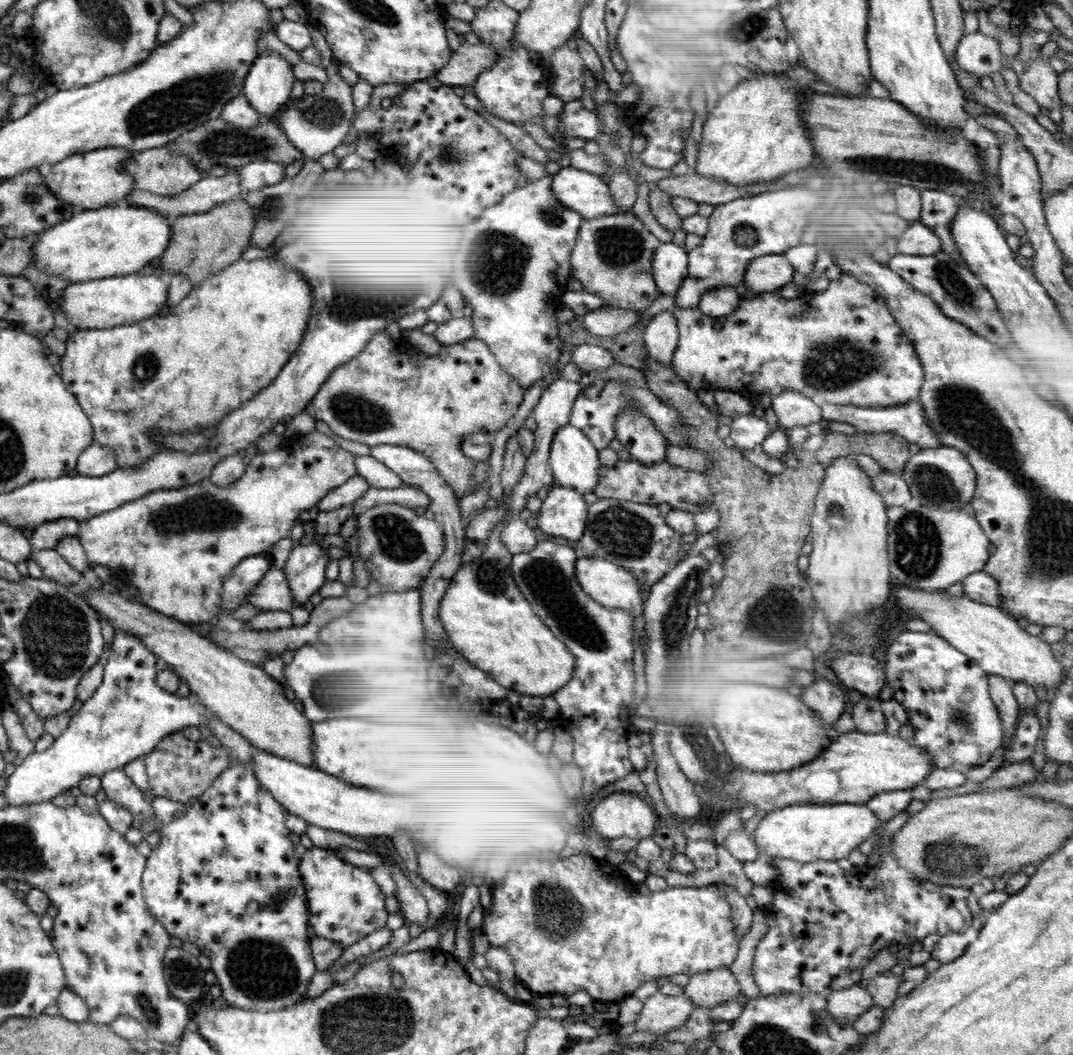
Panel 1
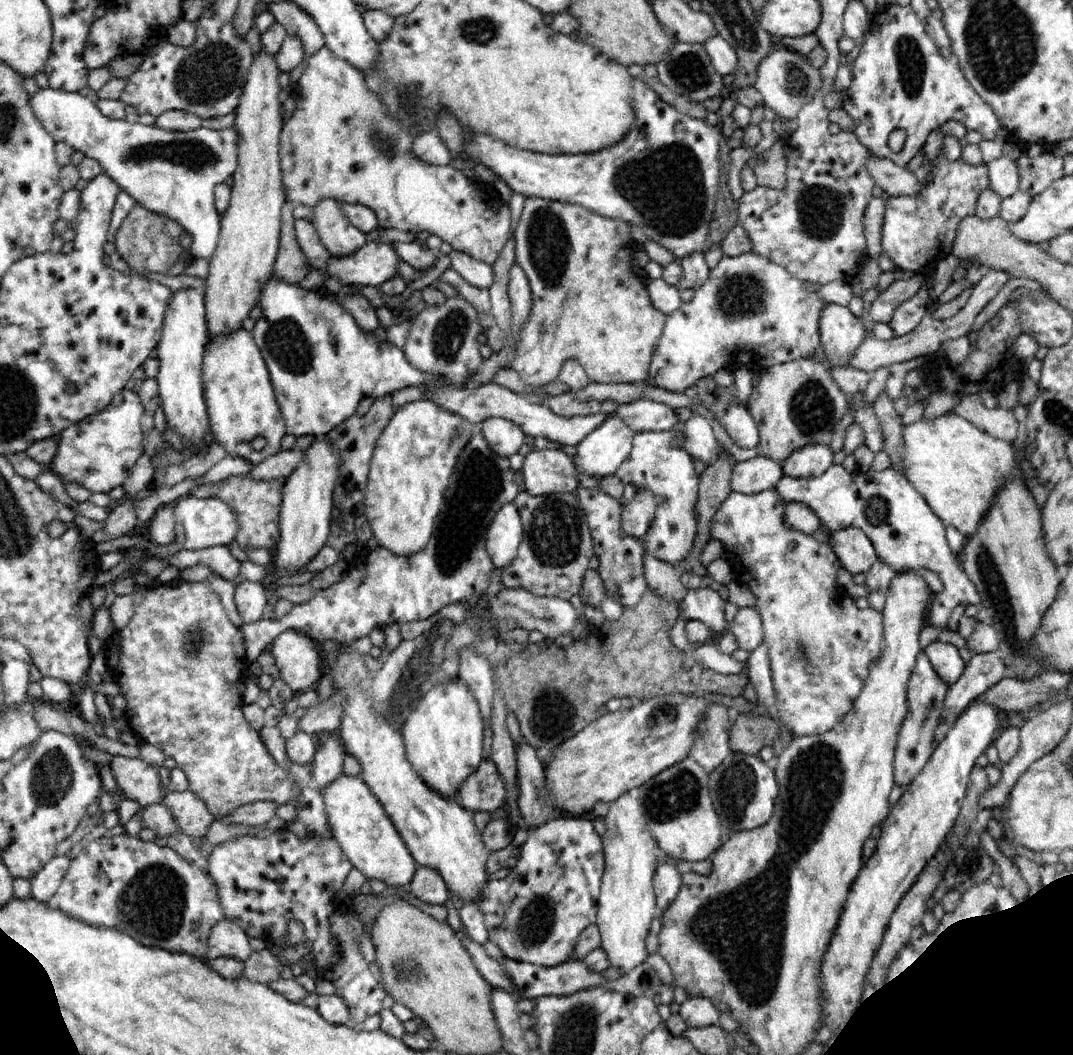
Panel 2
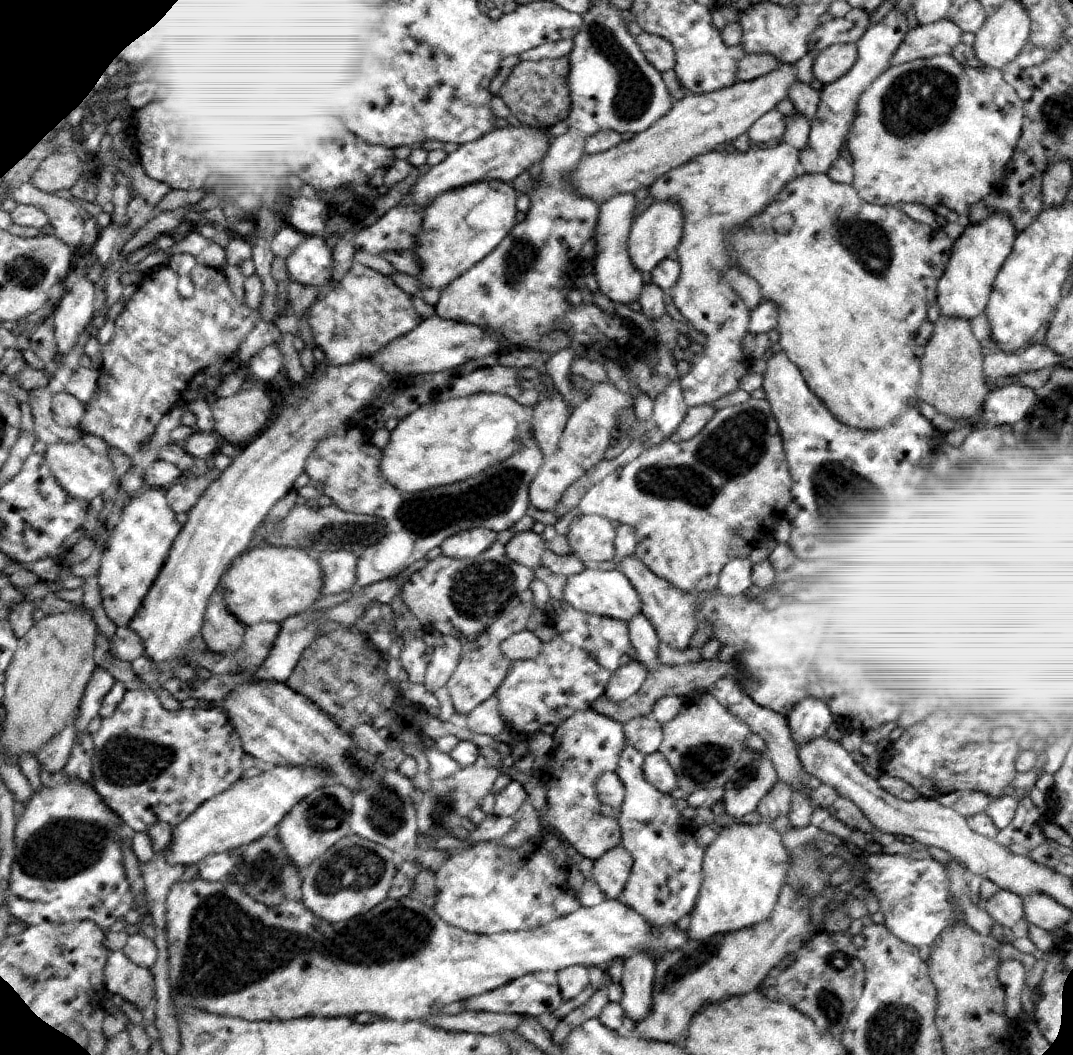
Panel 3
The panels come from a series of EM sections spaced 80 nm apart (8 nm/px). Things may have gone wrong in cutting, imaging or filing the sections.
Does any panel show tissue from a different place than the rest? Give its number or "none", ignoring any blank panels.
none

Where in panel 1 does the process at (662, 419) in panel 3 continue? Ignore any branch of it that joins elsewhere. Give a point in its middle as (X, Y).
(352, 489)

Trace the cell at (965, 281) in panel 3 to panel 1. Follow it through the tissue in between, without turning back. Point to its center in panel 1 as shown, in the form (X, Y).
(107, 302)

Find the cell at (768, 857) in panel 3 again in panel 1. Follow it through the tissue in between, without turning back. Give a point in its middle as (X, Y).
(754, 134)

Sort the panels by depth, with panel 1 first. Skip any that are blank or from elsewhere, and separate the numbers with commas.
1, 2, 3

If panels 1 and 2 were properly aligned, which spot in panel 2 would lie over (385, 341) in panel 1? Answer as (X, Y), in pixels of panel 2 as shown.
(621, 234)

